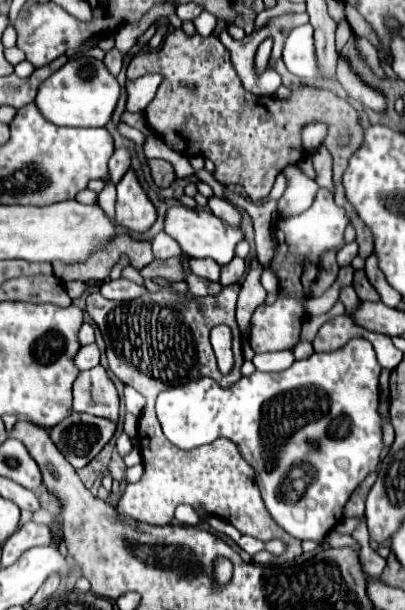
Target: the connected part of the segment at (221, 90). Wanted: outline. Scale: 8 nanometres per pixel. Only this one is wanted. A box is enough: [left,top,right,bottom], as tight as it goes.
[127,29,373,259]

